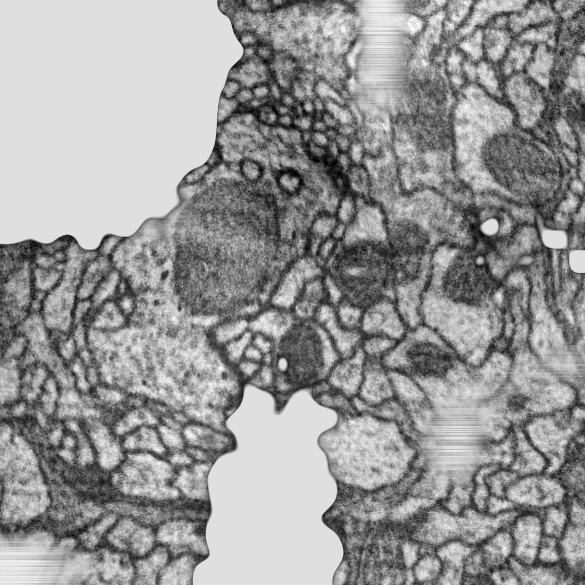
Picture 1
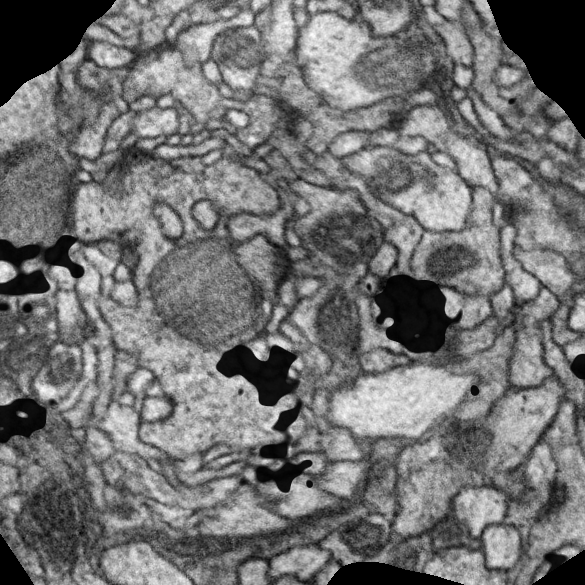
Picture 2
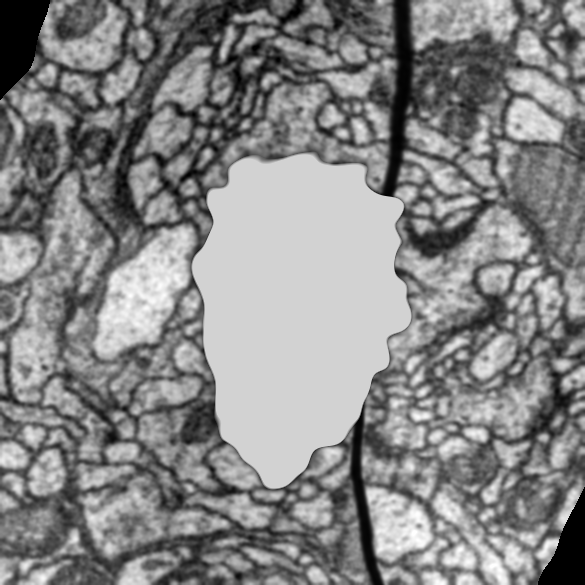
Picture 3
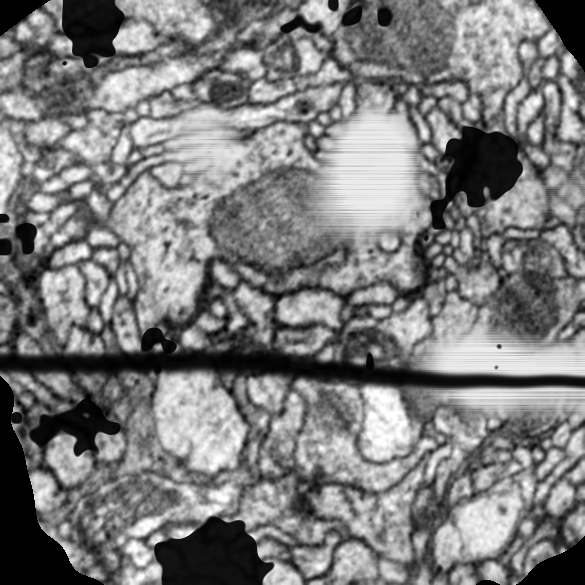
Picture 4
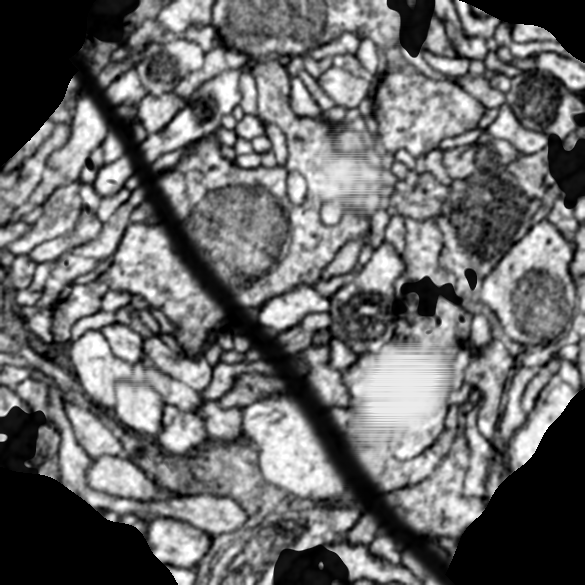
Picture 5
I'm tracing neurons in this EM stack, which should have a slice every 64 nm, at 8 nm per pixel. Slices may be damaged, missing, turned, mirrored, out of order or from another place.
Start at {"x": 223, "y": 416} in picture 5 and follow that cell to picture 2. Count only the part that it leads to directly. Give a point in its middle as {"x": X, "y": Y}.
{"x": 340, "y": 444}

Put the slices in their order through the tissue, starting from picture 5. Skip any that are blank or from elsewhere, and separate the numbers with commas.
5, 4, 1, 3, 2

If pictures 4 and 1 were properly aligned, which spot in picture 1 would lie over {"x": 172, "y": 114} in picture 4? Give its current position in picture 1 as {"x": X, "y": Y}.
{"x": 57, "y": 277}

